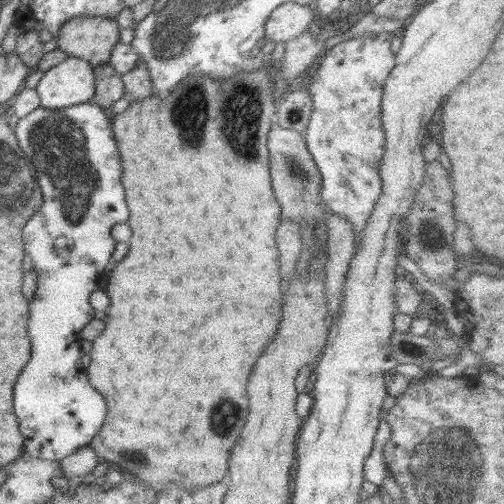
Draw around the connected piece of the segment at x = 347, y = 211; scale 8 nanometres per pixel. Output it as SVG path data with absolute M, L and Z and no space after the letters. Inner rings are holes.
M394 32L368 33L342 41L316 58L315 66L304 80L304 86L308 88L313 100L313 109L303 137L322 175L320 194L330 213L349 220L354 234L365 227L382 192L379 162L385 151L385 134L381 121L381 100L386 79L395 67L396 54L390 50L395 35Z

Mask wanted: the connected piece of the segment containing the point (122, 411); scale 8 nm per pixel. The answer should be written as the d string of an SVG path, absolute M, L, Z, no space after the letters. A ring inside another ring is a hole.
M254 70L254 72L240 72L236 76L232 76L228 82L217 83L214 80L210 80L210 77L193 74L188 75L182 82L179 82L173 89L172 92L165 98L159 99L156 93L152 93L150 96L141 99L131 99L128 109L122 113L116 114L114 122L111 123L111 127L116 139L118 152L120 153L122 163L122 184L126 188L126 202L128 202L128 208L132 210L130 212L130 228L132 228L132 238L130 238L130 252L126 254L126 258L122 262L118 262L112 270L112 274L106 278L104 290L110 298L110 310L106 310L107 317L104 320L105 329L93 340L92 350L90 350L90 363L87 367L87 380L90 380L90 384L106 398L106 404L108 404L108 414L106 414L106 422L102 426L102 430L91 440L89 444L90 448L96 453L96 456L103 462L110 464L126 472L127 476L134 474L138 476L142 482L150 484L154 490L162 490L166 486L166 482L180 482L182 486L188 486L188 488L196 488L196 486L206 486L206 484L212 484L222 481L227 478L228 474L228 458L230 458L230 448L234 446L234 442L240 438L240 430L246 422L246 414L248 414L248 394L246 394L246 386L248 386L248 374L250 374L250 366L254 366L254 362L258 360L258 356L262 354L264 346L268 346L268 342L274 338L276 334L276 324L280 322L280 314L282 314L282 294L280 294L280 254L278 254L278 248L276 248L276 242L274 242L274 232L276 232L276 226L280 222L280 206L274 198L274 192L272 192L272 186L270 186L270 160L268 160L268 132L270 132L270 126L272 126L272 118L276 114L276 106L274 106L274 81L270 80L270 74L268 70ZM212 318L218 318L218 320L242 320L242 322L200 322L200 320L212 320Z

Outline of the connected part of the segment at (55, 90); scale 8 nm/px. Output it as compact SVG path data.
M68 57L45 71L36 85L41 106L63 109L91 102L95 96L94 67L83 58Z

